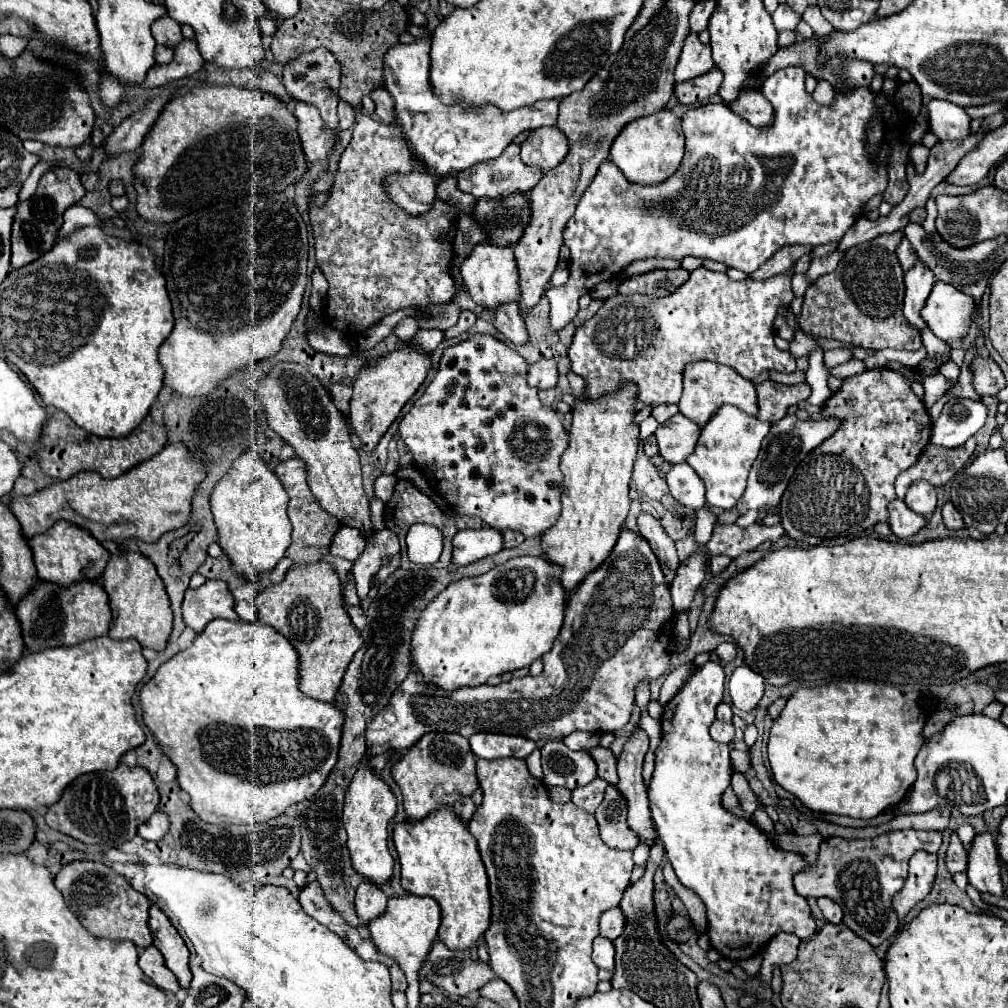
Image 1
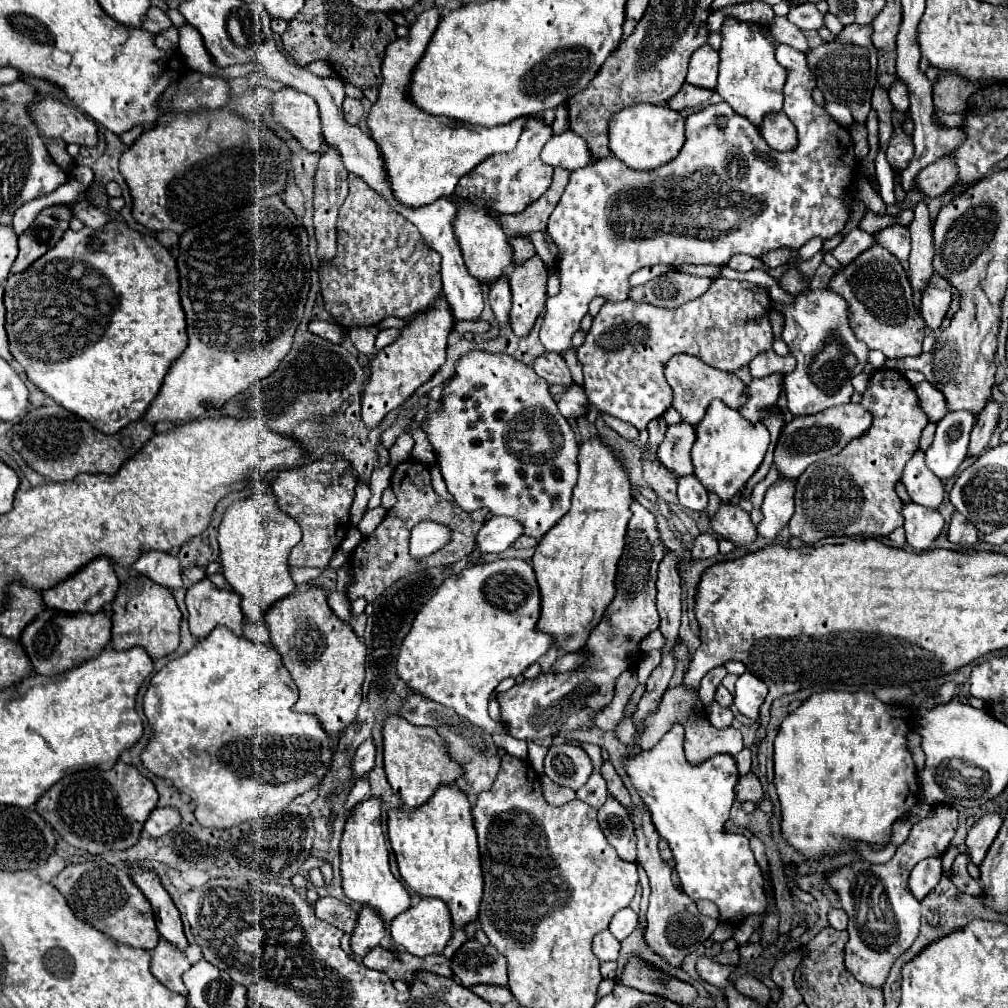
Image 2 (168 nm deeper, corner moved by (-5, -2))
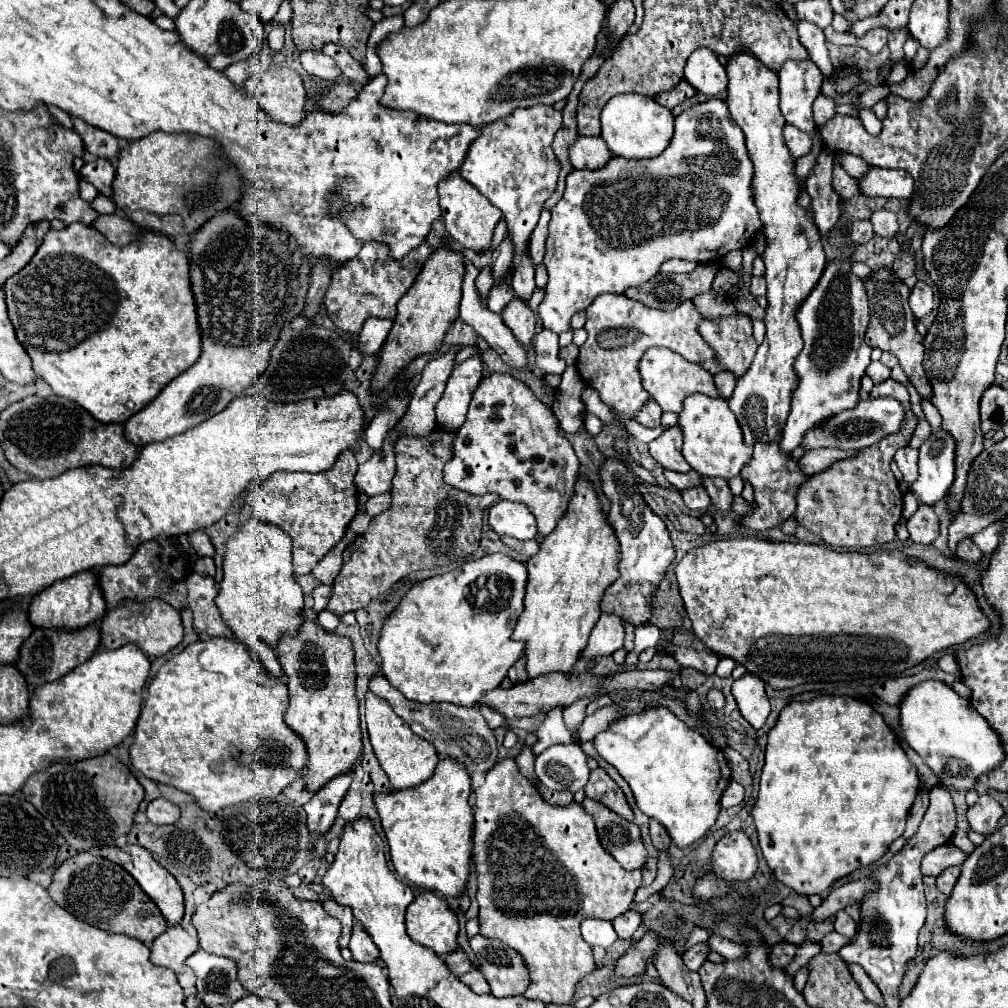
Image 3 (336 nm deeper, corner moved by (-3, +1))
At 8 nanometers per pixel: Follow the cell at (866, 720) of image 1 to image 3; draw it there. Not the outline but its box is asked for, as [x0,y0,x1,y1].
[753,696,919,896]

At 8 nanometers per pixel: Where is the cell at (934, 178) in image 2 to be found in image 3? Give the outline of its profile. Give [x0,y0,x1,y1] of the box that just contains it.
[857,166,913,198]

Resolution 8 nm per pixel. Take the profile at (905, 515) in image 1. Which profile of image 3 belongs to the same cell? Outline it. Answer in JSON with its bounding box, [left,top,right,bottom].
[907,504,939,544]

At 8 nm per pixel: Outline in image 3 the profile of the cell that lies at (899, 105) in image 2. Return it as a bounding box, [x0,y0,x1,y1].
[887,60,907,84]

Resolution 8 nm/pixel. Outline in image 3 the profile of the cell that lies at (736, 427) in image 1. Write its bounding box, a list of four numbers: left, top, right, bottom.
[679,394,753,480]

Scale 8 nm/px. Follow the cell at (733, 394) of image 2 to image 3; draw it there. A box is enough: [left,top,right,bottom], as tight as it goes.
[639,348,717,412]

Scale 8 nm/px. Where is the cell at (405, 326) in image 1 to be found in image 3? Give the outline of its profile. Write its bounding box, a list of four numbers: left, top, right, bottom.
[355,318,393,356]

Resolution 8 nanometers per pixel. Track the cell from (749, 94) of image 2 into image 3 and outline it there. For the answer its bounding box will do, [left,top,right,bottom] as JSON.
[727,52,825,530]

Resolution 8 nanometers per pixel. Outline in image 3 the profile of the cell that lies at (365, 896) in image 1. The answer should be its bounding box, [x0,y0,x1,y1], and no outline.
[349,924,379,962]

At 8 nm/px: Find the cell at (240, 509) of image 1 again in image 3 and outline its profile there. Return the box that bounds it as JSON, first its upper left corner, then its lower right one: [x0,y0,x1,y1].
[215,520,303,658]

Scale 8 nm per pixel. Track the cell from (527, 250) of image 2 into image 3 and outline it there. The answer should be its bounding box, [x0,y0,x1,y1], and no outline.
[459,106,563,302]

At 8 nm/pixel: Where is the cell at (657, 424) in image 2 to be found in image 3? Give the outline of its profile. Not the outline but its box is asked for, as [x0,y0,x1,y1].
[633,400,661,428]

